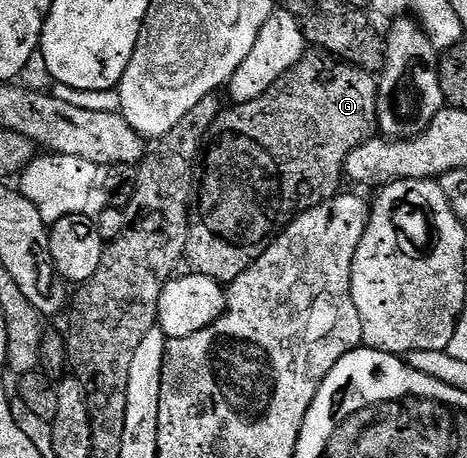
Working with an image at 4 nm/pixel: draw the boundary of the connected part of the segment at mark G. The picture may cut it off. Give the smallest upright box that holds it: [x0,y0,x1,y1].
[183,49,378,285]

